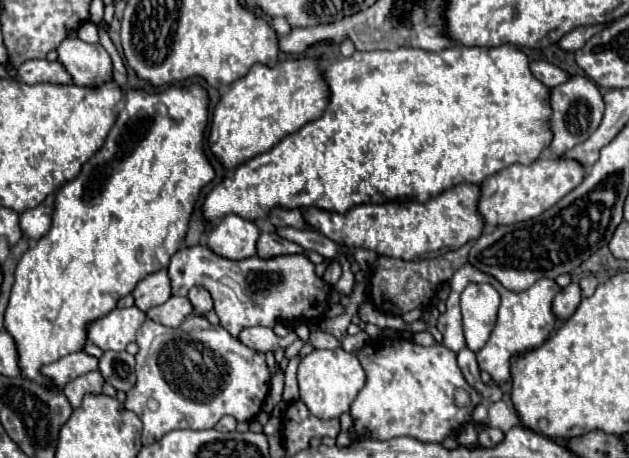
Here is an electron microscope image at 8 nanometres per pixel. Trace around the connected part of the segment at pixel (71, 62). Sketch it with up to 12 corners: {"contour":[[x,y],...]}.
{"contour":[[60,43],[58,61],[82,87],[112,77],[100,43]]}

